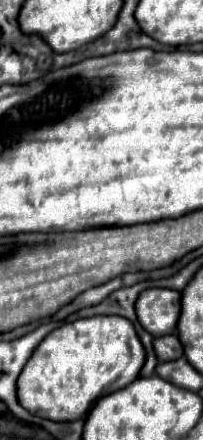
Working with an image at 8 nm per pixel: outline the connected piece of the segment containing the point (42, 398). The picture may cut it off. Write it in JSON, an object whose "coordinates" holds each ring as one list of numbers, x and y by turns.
{"coordinates":[[89,317,89,319,77,319,73,323,67,323,55,331,51,331,41,345,35,349,33,357,25,365,23,373,19,375,17,381,17,395,19,403,33,415,51,419,51,421,77,421,85,419,93,405,109,395,115,393,129,383,133,383,143,367,145,361,145,349,139,341,139,335,133,327,133,323,125,317]]}

